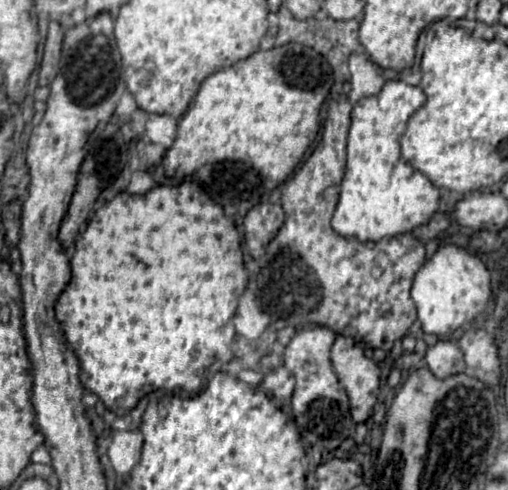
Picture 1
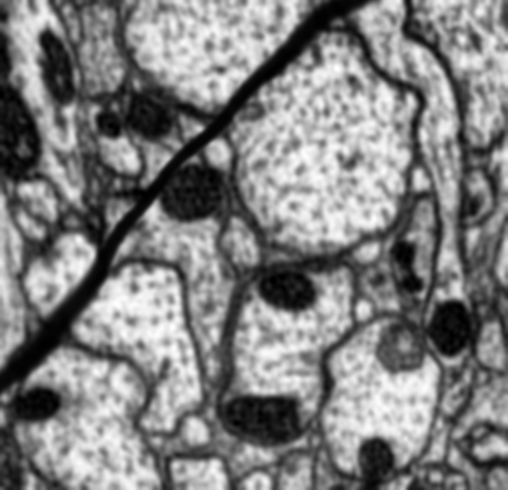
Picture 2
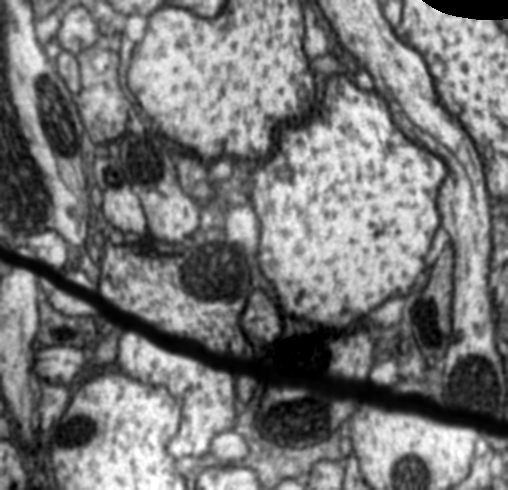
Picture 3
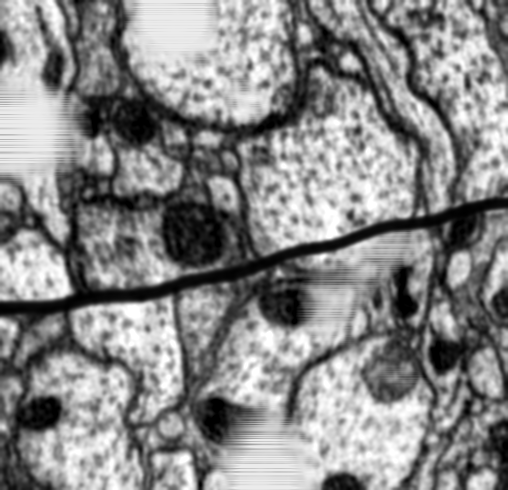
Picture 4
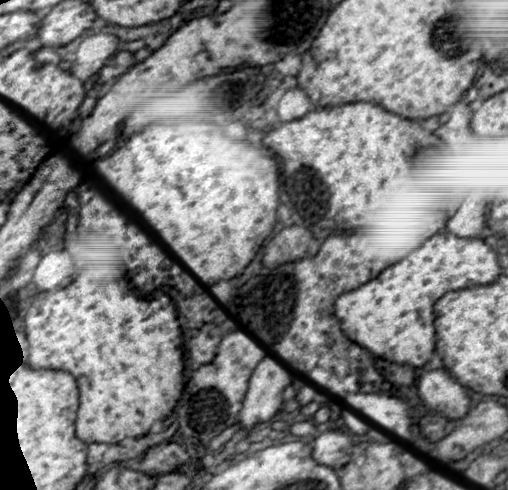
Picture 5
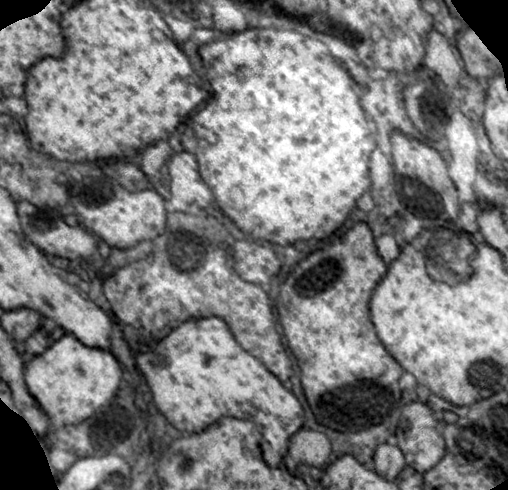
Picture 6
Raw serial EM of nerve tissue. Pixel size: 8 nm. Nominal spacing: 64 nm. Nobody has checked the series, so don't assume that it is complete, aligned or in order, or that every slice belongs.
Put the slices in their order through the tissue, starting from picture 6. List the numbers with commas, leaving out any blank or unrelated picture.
6, 4, 2, 3, 1, 5

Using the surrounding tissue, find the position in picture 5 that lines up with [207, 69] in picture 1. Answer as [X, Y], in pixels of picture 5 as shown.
[372, 98]

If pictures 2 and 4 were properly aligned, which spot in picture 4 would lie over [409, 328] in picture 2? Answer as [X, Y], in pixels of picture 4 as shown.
[403, 349]

